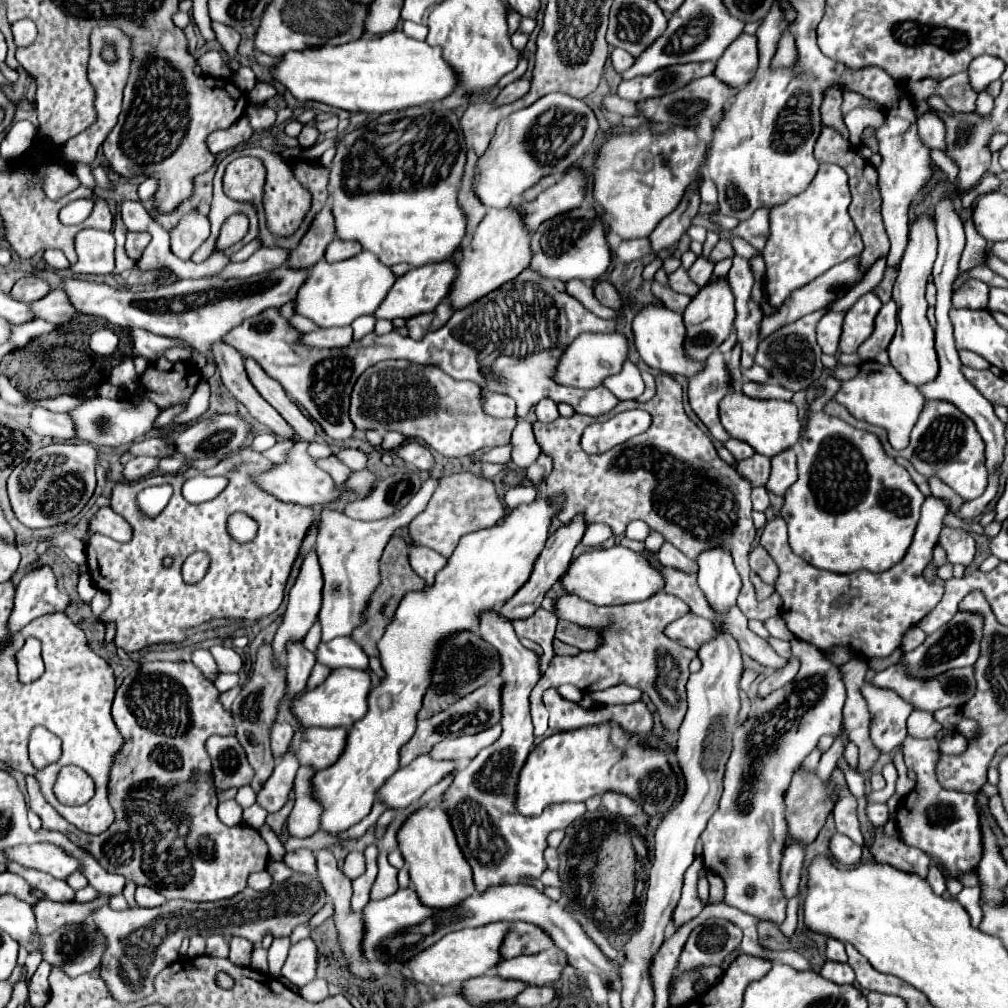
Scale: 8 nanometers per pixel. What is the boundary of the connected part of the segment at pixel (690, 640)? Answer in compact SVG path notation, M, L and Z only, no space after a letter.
M692 612L686 618L678 618L676 622L672 622L664 632L674 642L688 646L692 650L698 650L702 644L706 644L716 634L712 622L708 622L700 616L694 616Z

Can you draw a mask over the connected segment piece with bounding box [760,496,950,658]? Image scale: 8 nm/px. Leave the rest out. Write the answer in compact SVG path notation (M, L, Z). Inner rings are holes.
M928 496L922 504L922 518L904 560L880 574L852 572L842 576L828 570L818 570L790 550L786 522L782 518L774 518L772 522L768 522L760 536L760 544L768 550L768 554L780 568L776 592L782 596L786 610L790 610L790 632L798 640L804 640L818 650L828 650L832 646L850 646L852 650L856 650L856 654L866 658L890 656L900 646L902 634L910 626L918 624L940 602L944 594L940 586L930 586L924 580L922 570L930 562L932 548L938 542L938 534L942 530L942 520L948 512L950 508L946 506L946 502Z

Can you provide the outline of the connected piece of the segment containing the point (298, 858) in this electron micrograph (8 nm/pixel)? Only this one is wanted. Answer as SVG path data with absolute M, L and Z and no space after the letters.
M300 848L300 850L294 850L294 852L286 852L282 862L284 862L290 870L294 870L294 872L310 874L310 876L316 874L316 858L314 858L314 854L312 854L310 850L306 850L306 848Z

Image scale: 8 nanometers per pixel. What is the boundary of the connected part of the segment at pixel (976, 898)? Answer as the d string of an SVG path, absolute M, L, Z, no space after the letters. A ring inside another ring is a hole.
M964 888L958 894L958 902L964 906L964 910L970 914L972 918L972 926L978 928L980 920L982 920L982 910L980 910L980 890L978 888Z

